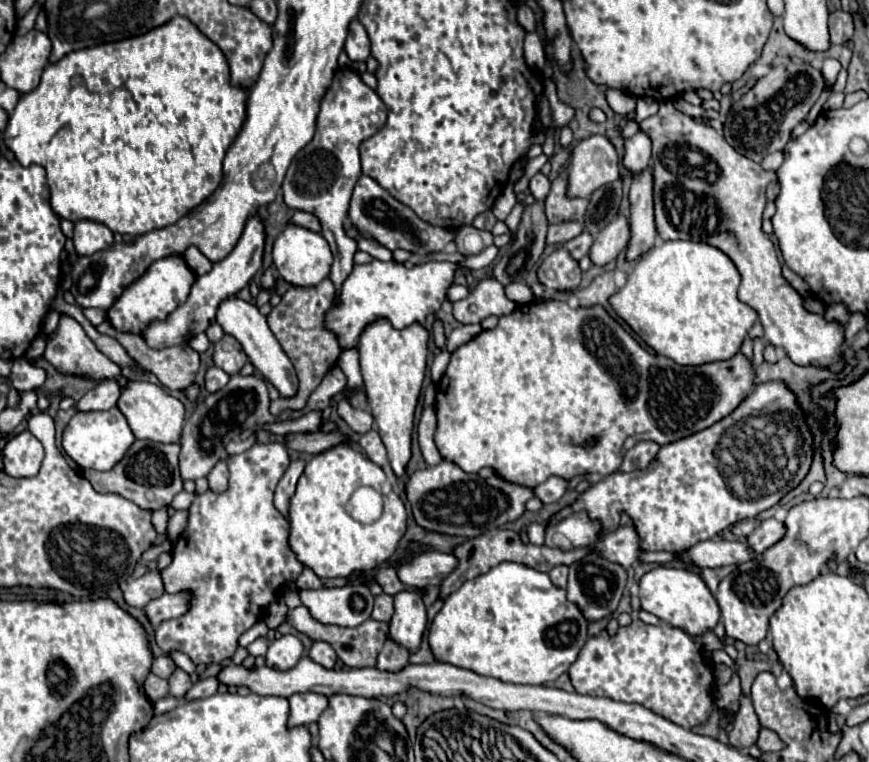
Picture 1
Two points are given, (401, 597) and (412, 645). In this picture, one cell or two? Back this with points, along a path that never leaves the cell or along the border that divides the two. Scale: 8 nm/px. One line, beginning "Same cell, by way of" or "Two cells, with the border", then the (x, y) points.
Same cell, by way of (419, 621)

